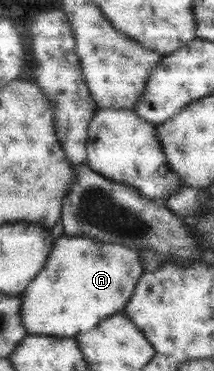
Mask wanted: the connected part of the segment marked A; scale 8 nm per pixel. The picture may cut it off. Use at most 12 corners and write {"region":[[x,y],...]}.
{"region":[[62,234],[22,290],[26,334],[73,337],[124,309],[139,253]]}

